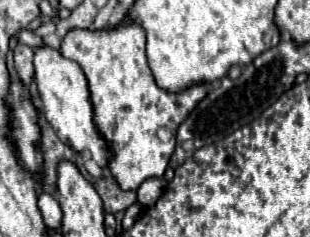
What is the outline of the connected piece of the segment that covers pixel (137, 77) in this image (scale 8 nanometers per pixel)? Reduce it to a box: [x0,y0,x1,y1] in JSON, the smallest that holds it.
[59,23,209,191]

